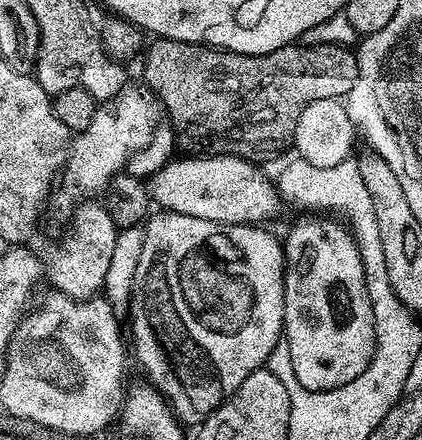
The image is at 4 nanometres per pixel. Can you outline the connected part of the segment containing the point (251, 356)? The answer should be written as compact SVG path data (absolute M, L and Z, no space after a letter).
M158 213L162 214L154 214L142 231L138 276L128 311L134 333L132 358L146 373L145 381L169 402L179 422L201 424L251 372L265 367L267 356L283 337L284 246L258 224L229 226L196 216Z

